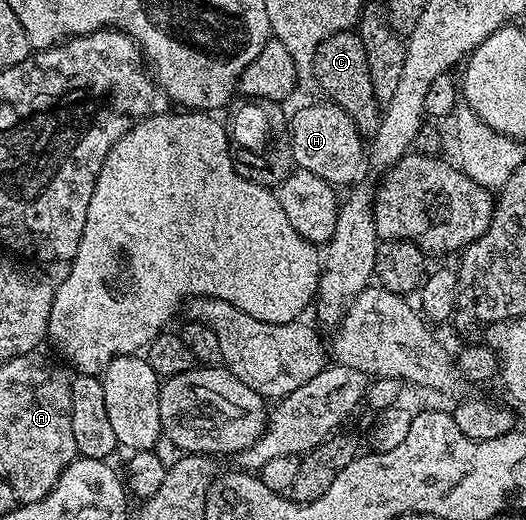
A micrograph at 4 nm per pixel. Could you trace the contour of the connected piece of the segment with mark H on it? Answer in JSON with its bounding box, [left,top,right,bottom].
[290,99,366,187]

